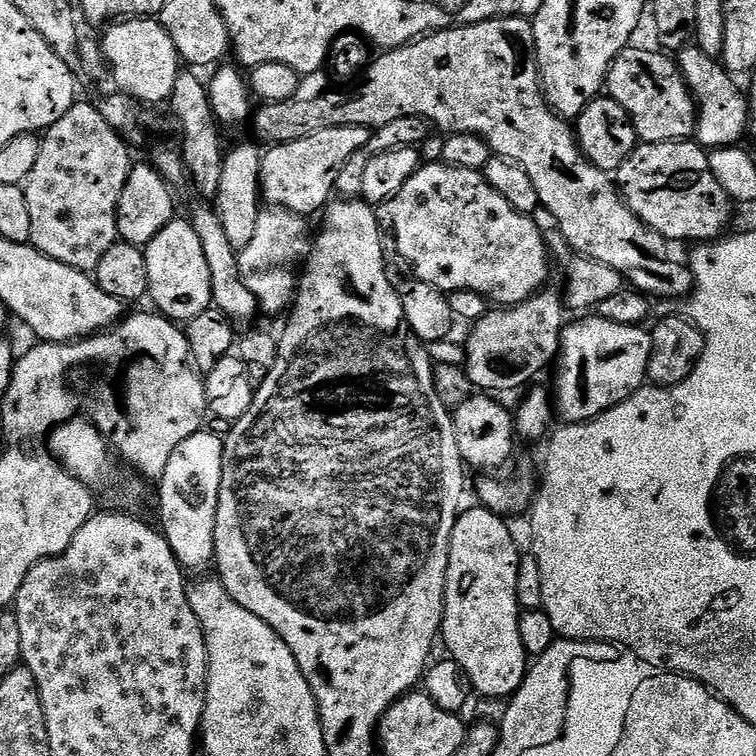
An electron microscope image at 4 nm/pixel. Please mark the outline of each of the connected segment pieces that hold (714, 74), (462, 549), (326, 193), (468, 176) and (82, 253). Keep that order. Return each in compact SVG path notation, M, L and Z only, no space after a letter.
M689 46L679 49L678 67L688 91L692 93L694 101L694 123L696 126L695 143L705 150L713 148L731 148L741 143L744 131L750 128L748 122L748 96L740 93L740 88L735 84L733 77L726 71L723 63L715 56L708 56L701 48Z
M475 506L469 510L461 511L456 517L456 525L452 531L450 538L450 550L448 551L448 569L446 570L446 586L444 587L444 626L442 629L442 644L448 647L447 655L451 659L458 662L458 666L462 666L462 670L466 670L466 674L470 678L473 689L477 693L480 692L484 696L504 696L503 698L511 698L520 688L521 682L528 675L530 667L530 657L528 652L522 646L522 634L518 634L518 622L520 621L520 613L522 611L518 602L518 566L520 565L521 549L516 549L516 540L512 537L512 532L507 528L505 517L497 516L495 512L491 512L489 508L483 506Z
M331 128L298 138L298 142L271 145L268 153L265 151L260 157L261 197L269 200L272 208L283 208L297 216L308 218L311 212L319 213L333 199L332 187L340 171L351 162L355 152L365 151L369 135L367 128Z
M443 162L425 163L383 205L382 216L392 227L401 258L412 267L411 275L445 294L474 290L493 305L515 306L526 302L547 285L544 283L548 280L550 249L545 233L540 233L531 215L514 210L506 198L486 182L483 171L462 170Z
M95 103L73 104L70 110L66 110L66 114L62 114L62 118L58 118L58 122L47 128L39 141L38 159L22 185L26 194L26 207L30 210L30 243L42 254L74 270L95 273L98 262L102 262L102 254L118 243L116 207L122 186L126 186L134 157L124 145L127 144L125 137L108 125Z

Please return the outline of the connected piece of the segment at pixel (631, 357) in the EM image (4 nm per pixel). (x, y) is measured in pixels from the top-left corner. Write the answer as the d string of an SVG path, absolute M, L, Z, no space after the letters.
M588 314L585 320L577 324L569 323L564 333L560 335L560 354L555 361L556 392L554 388L554 408L561 421L570 424L581 424L593 420L598 414L626 402L637 392L645 387L648 380L648 363L652 338L649 329L635 324L619 324L595 314Z

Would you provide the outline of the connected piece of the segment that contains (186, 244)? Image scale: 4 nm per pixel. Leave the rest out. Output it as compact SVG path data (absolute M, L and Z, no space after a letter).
M173 218L144 248L148 296L156 303L155 311L173 322L187 322L213 307L210 286L210 266L206 266L206 254L202 254L202 242L187 219Z

